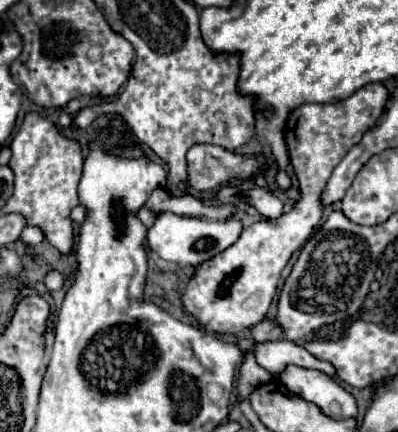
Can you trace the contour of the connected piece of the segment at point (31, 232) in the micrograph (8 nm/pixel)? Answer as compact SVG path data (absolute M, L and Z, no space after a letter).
M27 225L23 229L19 240L26 245L39 245L43 241L43 231L35 225Z

